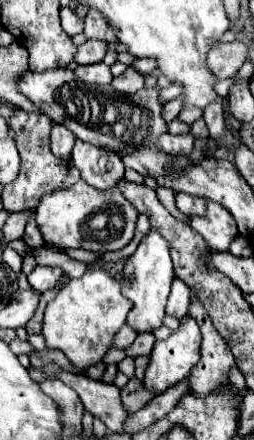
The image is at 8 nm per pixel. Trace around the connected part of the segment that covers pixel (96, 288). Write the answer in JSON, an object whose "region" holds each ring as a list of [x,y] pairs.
{"region":[[[90,266],[84,276],[72,278],[46,306],[42,336],[48,348],[60,348],[74,366],[86,368],[104,358],[114,334],[126,324],[130,308],[132,302],[122,296],[120,282],[104,268]]]}

